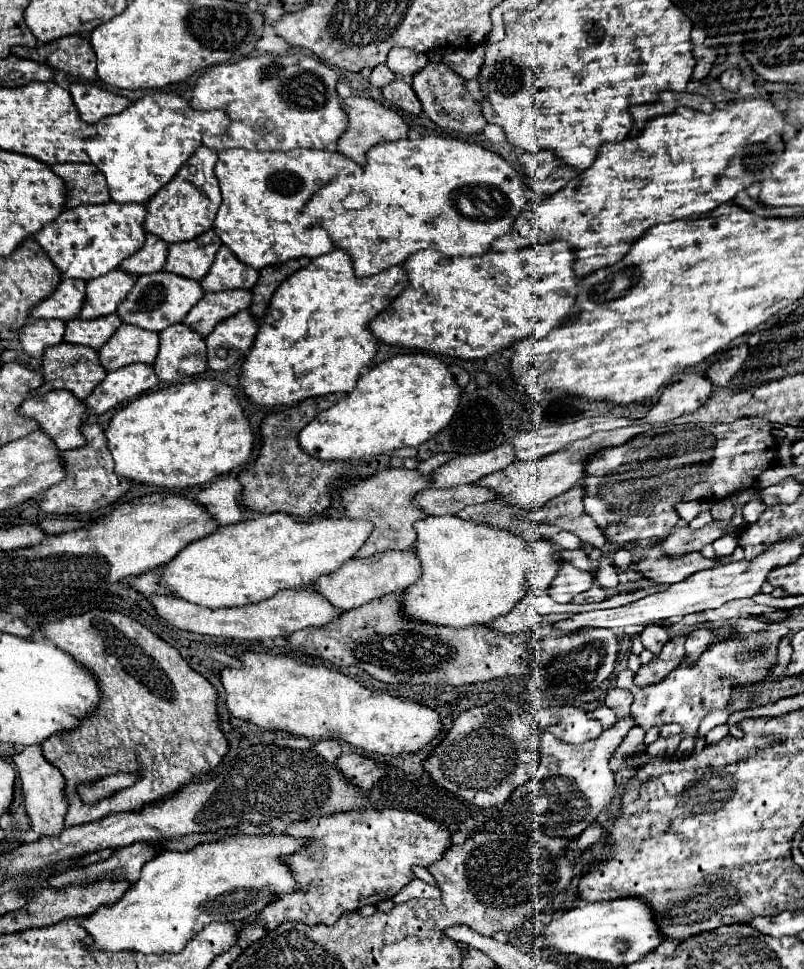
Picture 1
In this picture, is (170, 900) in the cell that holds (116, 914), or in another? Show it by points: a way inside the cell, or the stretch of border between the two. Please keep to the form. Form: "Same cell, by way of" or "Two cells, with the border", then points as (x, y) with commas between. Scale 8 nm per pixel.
Same cell, by way of (139, 919)

